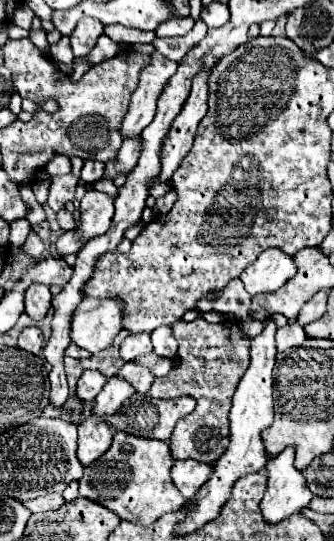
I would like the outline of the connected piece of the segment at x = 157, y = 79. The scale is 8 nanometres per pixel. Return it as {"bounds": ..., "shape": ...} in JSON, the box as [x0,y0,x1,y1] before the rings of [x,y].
{"bounds":[122,52,178,136],"shape":[[[154,52],[150,56],[150,62],[140,72],[138,88],[132,94],[128,114],[122,122],[122,136],[138,136],[154,118],[156,114],[156,100],[178,68],[176,62],[170,62],[162,58],[162,54]]]}

